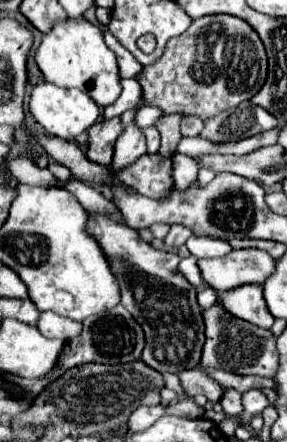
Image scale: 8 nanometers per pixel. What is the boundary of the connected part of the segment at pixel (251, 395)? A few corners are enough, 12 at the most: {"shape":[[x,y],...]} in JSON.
{"shape":[[250,389],[242,393],[244,415],[260,415],[268,407],[262,391]]}

